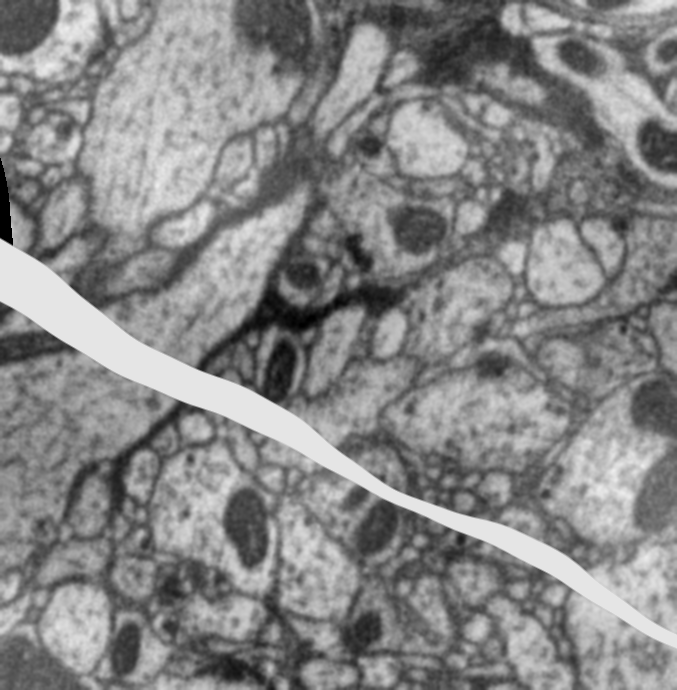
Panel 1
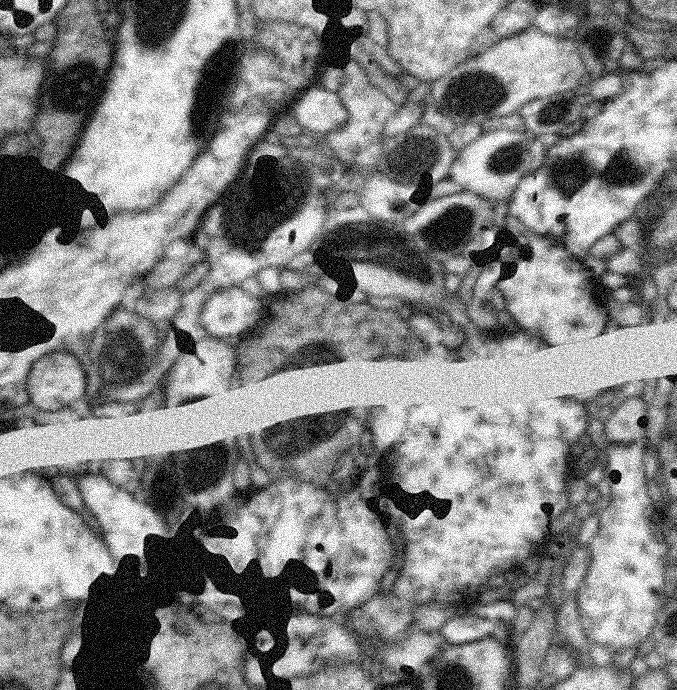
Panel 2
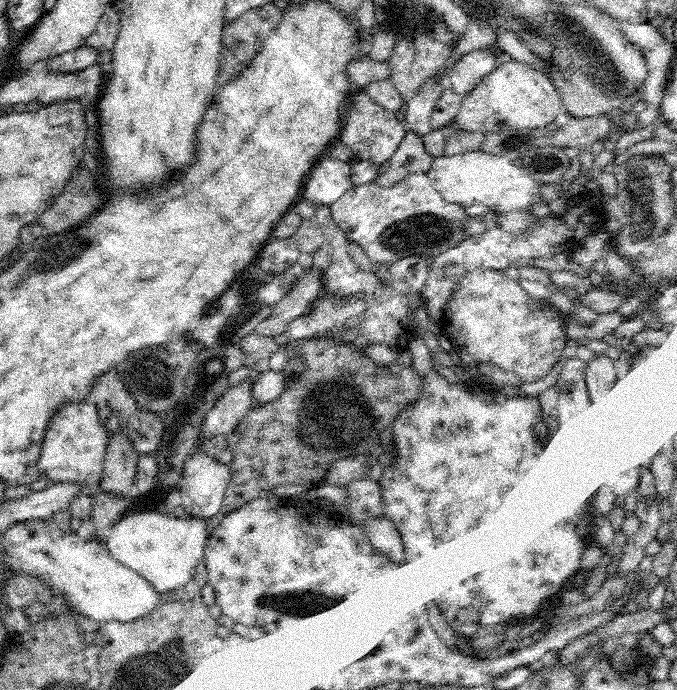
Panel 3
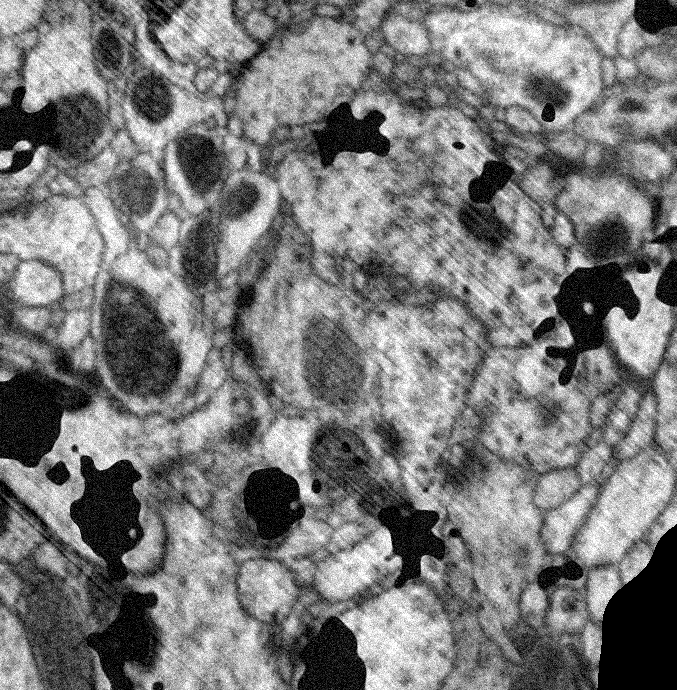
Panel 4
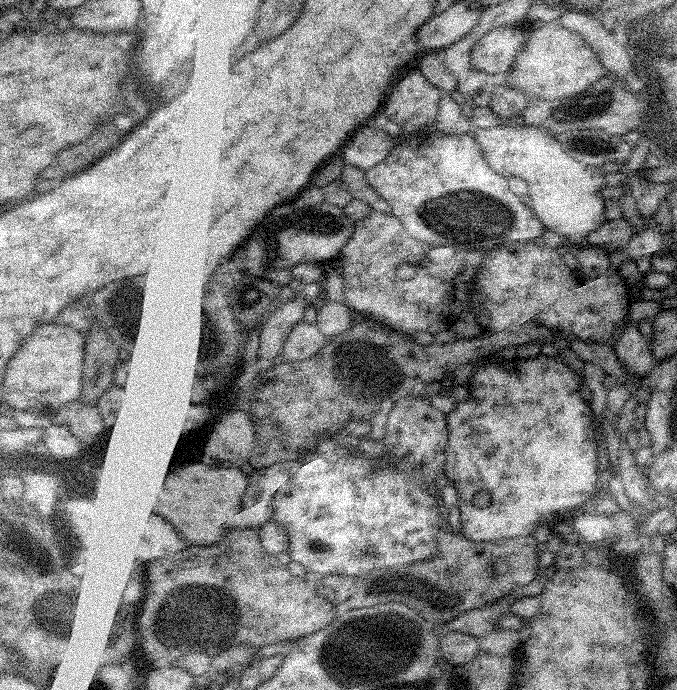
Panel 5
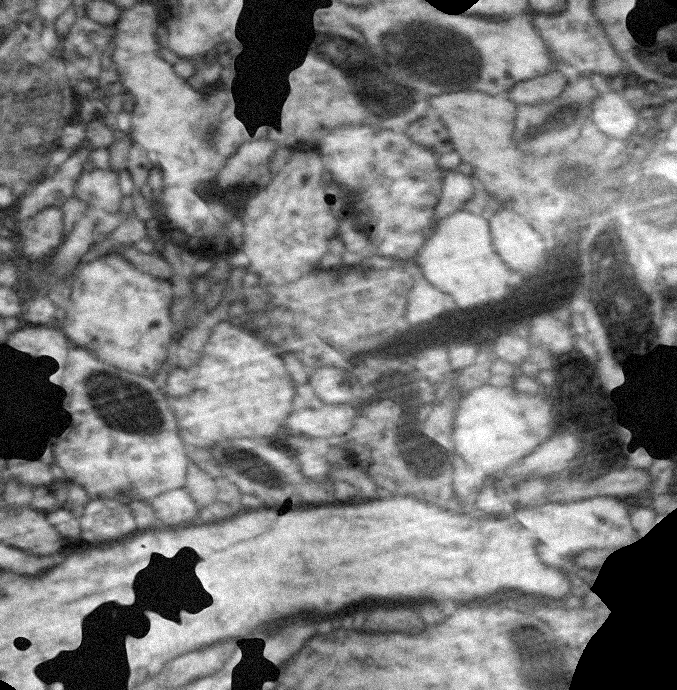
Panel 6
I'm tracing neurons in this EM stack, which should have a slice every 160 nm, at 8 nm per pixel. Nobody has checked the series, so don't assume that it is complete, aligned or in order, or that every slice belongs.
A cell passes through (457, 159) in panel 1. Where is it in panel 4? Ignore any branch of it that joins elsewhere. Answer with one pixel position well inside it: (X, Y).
(266, 589)

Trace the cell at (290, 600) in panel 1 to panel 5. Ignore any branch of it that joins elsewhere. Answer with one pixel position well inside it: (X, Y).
(525, 296)

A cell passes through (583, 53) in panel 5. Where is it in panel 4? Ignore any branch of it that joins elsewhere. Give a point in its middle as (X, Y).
(62, 86)

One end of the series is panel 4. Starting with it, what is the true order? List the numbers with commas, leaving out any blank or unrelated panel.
4, 2, 3, 5, 6, 1

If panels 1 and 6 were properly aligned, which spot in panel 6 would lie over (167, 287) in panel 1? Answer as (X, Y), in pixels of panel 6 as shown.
(236, 599)

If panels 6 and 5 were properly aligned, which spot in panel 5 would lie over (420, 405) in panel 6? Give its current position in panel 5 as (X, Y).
(130, 339)

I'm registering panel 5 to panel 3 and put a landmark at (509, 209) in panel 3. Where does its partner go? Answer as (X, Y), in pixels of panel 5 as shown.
(551, 198)

